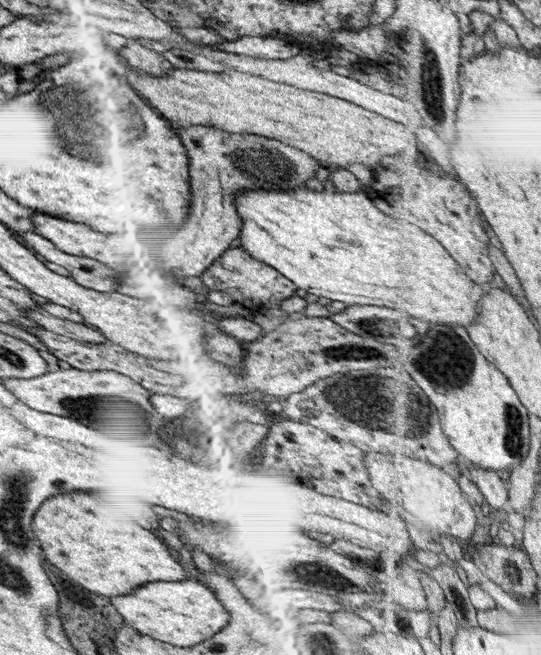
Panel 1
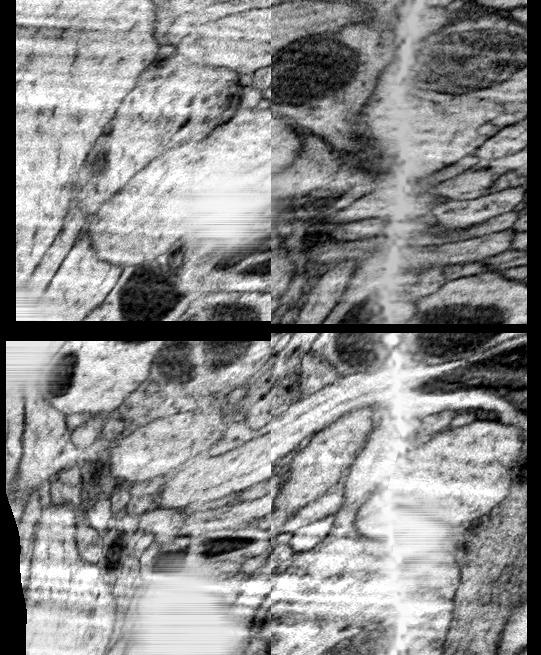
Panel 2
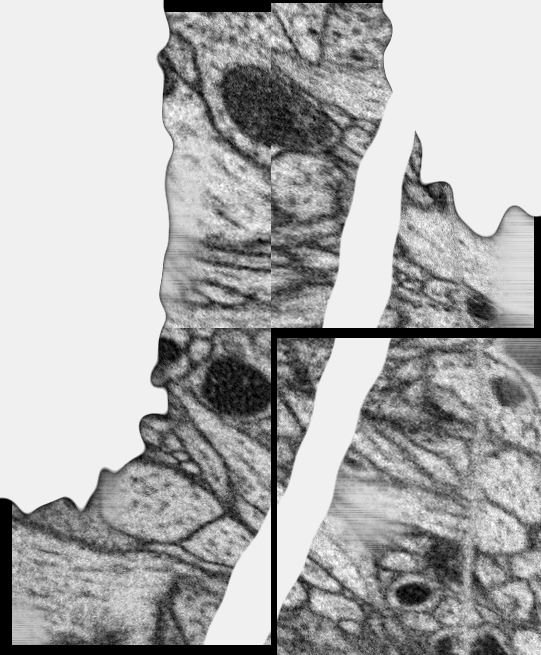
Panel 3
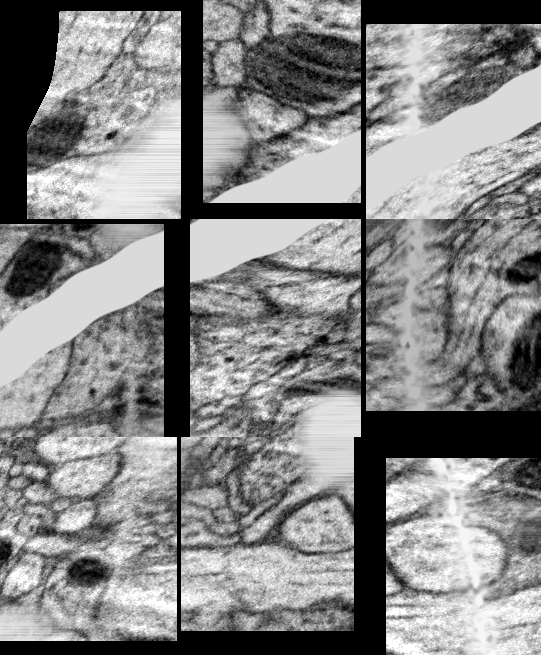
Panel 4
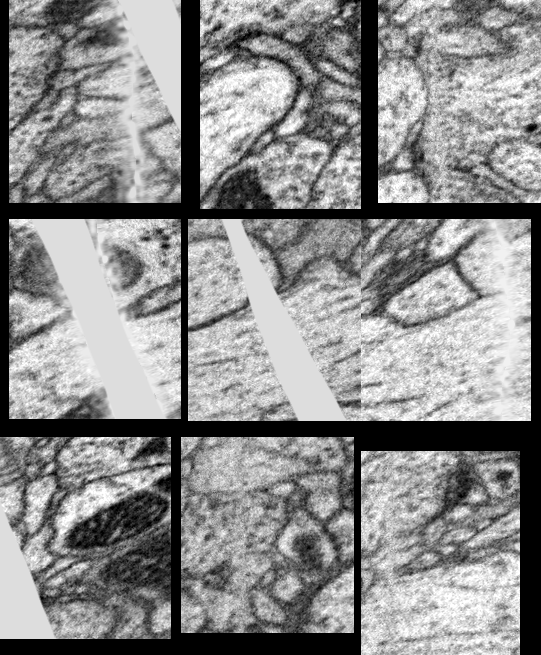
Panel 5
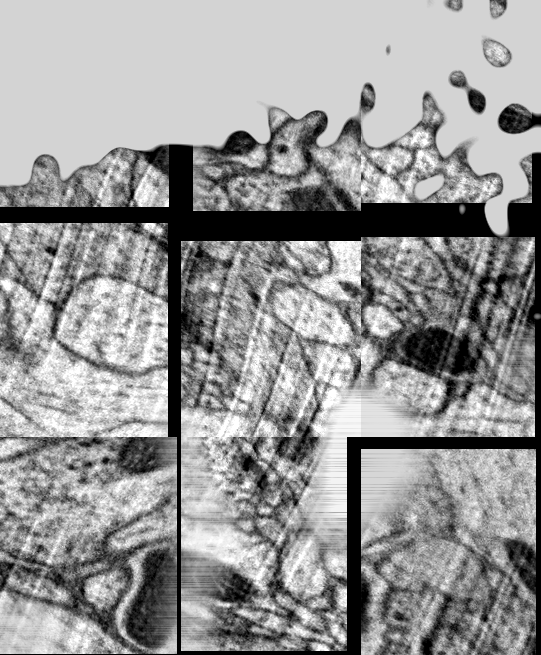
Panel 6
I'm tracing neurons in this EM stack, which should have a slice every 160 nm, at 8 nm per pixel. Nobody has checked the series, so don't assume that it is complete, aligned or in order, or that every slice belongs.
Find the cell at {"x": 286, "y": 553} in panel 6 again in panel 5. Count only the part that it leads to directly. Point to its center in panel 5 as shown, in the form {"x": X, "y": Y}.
{"x": 170, "y": 142}

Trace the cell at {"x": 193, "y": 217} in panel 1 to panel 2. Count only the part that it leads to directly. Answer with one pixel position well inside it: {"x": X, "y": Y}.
{"x": 319, "y": 82}

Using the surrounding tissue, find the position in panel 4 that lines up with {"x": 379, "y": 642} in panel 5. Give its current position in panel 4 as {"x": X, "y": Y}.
{"x": 100, "y": 623}

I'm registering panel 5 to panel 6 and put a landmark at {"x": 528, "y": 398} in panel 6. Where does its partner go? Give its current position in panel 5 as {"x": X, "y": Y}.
{"x": 472, "y": 560}

